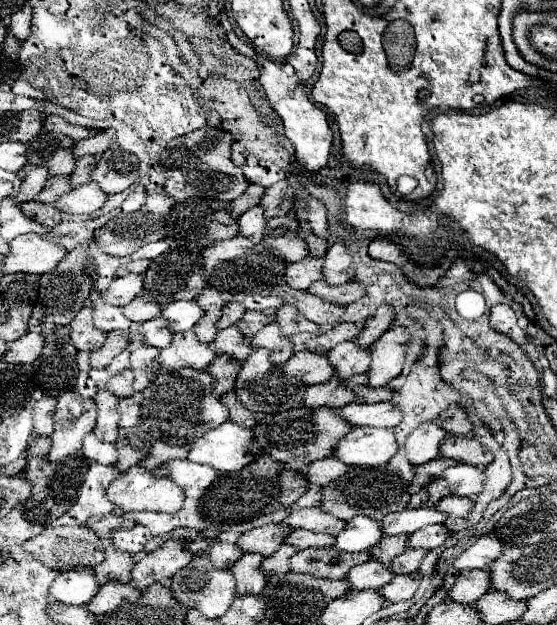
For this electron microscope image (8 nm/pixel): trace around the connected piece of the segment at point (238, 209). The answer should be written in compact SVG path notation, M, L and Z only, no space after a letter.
M249 184L247 192L243 192L243 194L231 204L231 218L237 218L237 216L241 216L243 212L247 212L249 208L257 206L259 200L261 200L261 196L263 196L263 190L265 190L265 188L259 186L259 184Z

